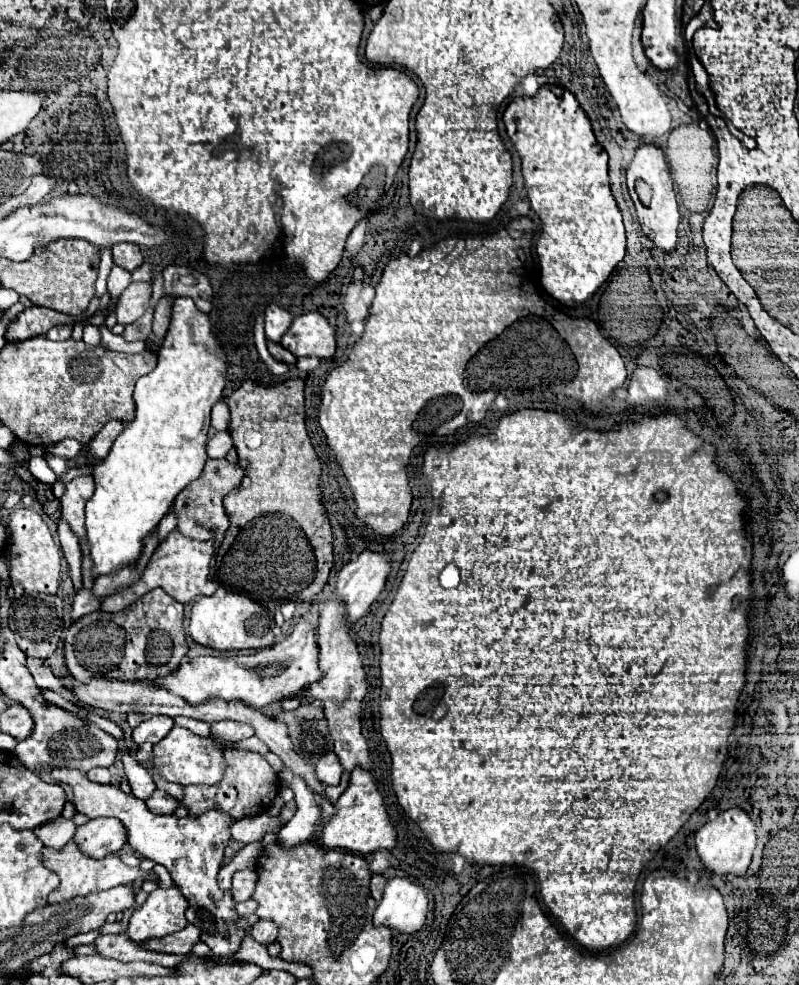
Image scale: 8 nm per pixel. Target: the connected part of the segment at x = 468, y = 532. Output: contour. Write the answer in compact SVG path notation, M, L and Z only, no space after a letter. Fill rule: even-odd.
M523 409L515 415L503 417L499 427L495 431L495 437L473 437L465 443L459 443L451 451L435 451L431 449L425 455L423 463L423 475L427 477L431 485L433 495L433 509L431 519L427 523L425 535L419 543L419 547L413 551L405 577L395 593L395 599L389 607L389 611L383 617L381 633L379 633L379 645L381 645L381 697L379 697L379 709L381 709L381 735L387 743L387 749L393 759L391 779L393 789L397 795L399 805L403 811L415 821L425 837L431 841L431 845L439 853L459 853L467 857L469 861L477 865L523 865L536 875L539 884L539 893L549 913L563 925L567 935L575 939L581 947L587 947L589 951L605 951L619 947L627 937L633 933L637 917L635 917L635 899L633 891L639 879L639 873L647 861L655 857L655 853L669 843L669 839L683 827L683 823L691 817L691 813L705 801L705 797L711 793L711 789L717 783L717 777L721 773L725 755L727 755L727 737L731 735L731 729L735 725L735 705L737 697L745 683L745 647L747 647L747 601L749 601L749 563L751 563L751 533L747 541L747 529L743 521L743 509L745 499L737 493L735 483L731 477L721 473L715 465L715 449L707 443L703 443L699 437L695 437L689 429L685 429L685 423L675 415L661 415L653 419L643 419L637 425L627 425L621 431L583 431L577 427L577 423L567 423L567 417L559 413L549 411L537 411L537 409ZM445 707L445 715L439 719L433 719L435 709Z

